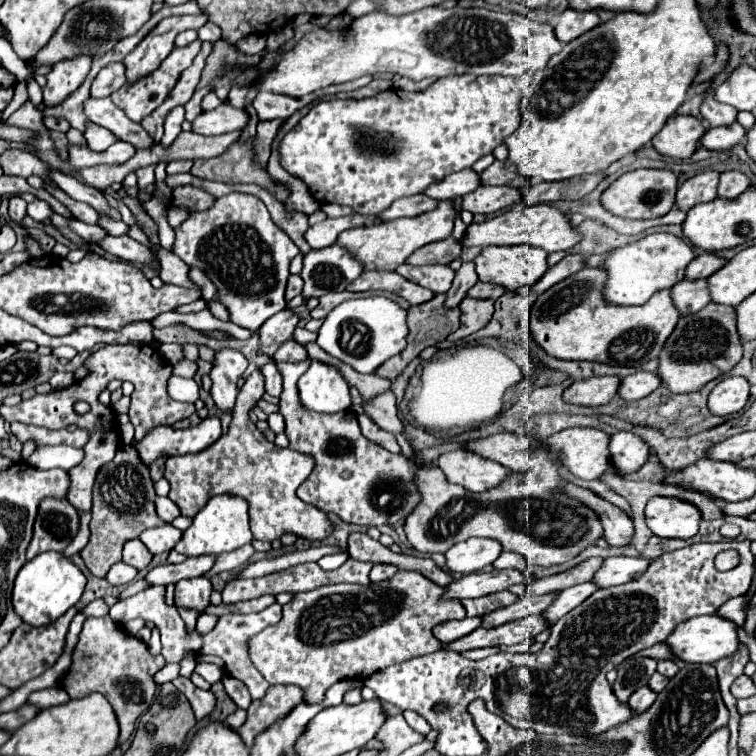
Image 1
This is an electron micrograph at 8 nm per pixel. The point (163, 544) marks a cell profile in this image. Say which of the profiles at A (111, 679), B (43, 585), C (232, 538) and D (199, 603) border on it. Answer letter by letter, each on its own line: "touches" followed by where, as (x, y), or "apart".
A: apart
B: apart
C: touches (178, 541)
D: apart

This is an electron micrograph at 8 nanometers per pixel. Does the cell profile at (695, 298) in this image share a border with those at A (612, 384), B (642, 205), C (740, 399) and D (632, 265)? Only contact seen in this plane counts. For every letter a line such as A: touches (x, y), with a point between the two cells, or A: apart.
A: apart
B: apart
C: apart
D: touches (677, 282)

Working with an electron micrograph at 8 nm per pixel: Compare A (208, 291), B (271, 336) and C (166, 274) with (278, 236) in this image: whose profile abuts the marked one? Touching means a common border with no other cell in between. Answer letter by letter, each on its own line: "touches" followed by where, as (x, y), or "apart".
A: touches (208, 276)
B: touches (270, 317)
C: touches (180, 258)

